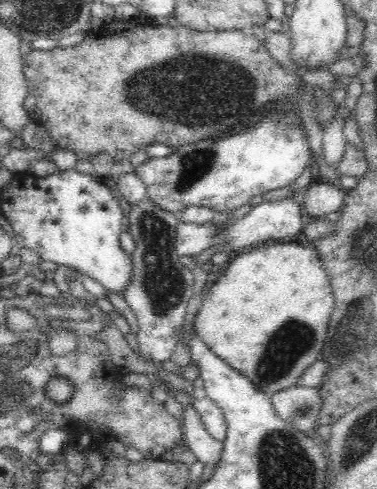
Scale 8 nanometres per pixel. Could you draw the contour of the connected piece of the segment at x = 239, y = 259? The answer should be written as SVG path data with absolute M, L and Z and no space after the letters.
M292 241L289 243L270 243L238 253L232 262L227 263L212 277L206 291L203 293L202 306L195 315L194 329L216 356L219 356L234 370L248 377L252 383L256 384L256 387L271 397L275 392L283 388L294 386L302 372L312 365L313 362L320 359L324 341L327 339L330 313L334 305L334 295L331 291L328 273L324 270L316 249L310 249Z

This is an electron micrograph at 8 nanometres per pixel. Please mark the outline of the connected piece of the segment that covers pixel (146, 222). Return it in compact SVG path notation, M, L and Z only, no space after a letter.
M148 197L133 204L127 215L127 232L134 239L135 249L131 252L132 278L123 297L136 314L139 322L137 341L144 360L152 358L158 362L170 360L176 342L176 330L182 326L188 300L194 295L194 275L180 262L176 245L178 215L156 207Z

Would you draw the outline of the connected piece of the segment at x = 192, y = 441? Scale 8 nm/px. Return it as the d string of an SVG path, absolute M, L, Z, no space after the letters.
M182 404L183 414L181 425L183 437L185 438L185 447L190 449L205 466L216 469L224 444L222 441L215 440L211 434L206 431L204 423L200 420L200 415L196 412L193 405Z

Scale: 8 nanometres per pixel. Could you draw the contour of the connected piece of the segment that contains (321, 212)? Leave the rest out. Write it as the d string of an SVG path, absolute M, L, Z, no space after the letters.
M313 183L304 198L304 210L313 219L323 218L330 212L336 212L344 204L346 190L337 183Z

